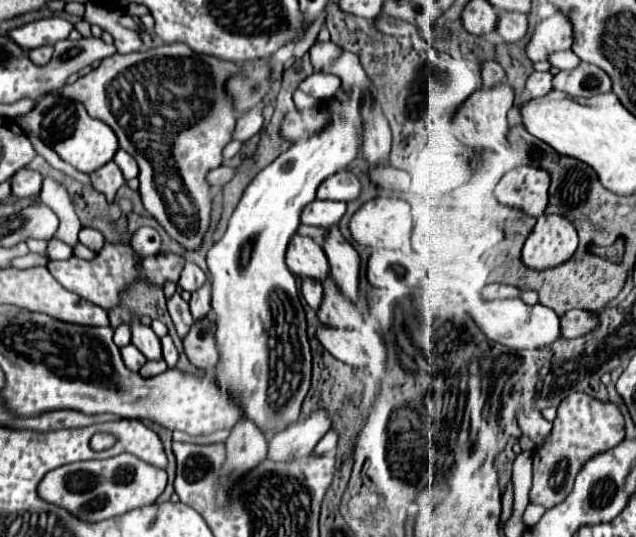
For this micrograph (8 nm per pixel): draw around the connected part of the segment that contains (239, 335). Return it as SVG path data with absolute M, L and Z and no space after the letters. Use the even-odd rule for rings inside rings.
M373 86L373 92L357 92L357 90L351 90L351 92L345 92L345 90L339 90L331 100L329 100L329 112L331 112L331 118L329 122L325 124L323 130L311 134L309 138L305 140L299 140L295 142L289 150L285 150L283 154L279 154L269 166L265 166L253 180L251 184L245 188L235 212L231 214L229 218L229 224L227 224L227 230L223 234L223 238L219 242L215 242L211 246L211 250L207 252L207 266L209 266L209 274L211 274L211 282L213 282L213 294L211 294L211 306L215 310L215 322L217 322L217 332L215 332L215 340L219 342L219 366L223 366L223 378L227 378L227 386L231 386L231 390L235 390L235 394L239 394L239 398L243 398L243 414L247 418L251 418L257 426L275 426L275 432L283 430L283 426L289 426L291 422L295 422L295 418L299 416L299 410L301 410L301 404L303 404L303 398L309 390L309 384L311 384L311 348L309 348L309 340L307 340L307 322L305 322L305 312L303 312L303 306L299 302L299 294L297 294L297 284L295 284L295 276L291 274L291 270L287 268L285 264L285 252L287 252L287 246L289 246L289 240L291 236L297 232L299 224L301 224L301 210L303 206L311 204L315 200L315 192L319 188L319 184L323 180L327 180L331 174L339 172L339 170L345 170L357 156L359 156L359 150L361 150L361 144L363 144L363 122L361 122L361 108L363 104L375 96L375 86Z

